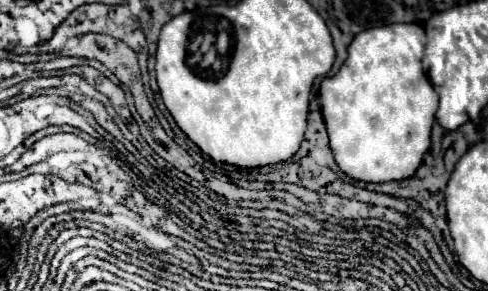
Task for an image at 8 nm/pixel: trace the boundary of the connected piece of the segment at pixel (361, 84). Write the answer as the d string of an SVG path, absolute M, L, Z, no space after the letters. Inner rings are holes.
M417 23L373 27L355 35L349 45L349 57L339 73L321 81L319 99L323 121L327 125L333 157L347 177L365 183L387 183L409 179L419 169L423 155L431 147L431 127L439 103L439 97L421 67L423 49L425 29Z

